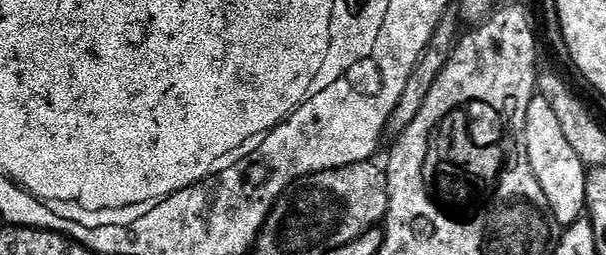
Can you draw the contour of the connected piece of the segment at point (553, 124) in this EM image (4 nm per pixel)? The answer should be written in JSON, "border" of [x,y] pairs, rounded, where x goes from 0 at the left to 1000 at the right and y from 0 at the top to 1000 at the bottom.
{"border":[[[884,369],[873,400],[873,431],[866,447],[866,557],[873,604],[873,651],[893,714],[893,745],[899,745],[899,776],[906,776],[906,808],[924,886],[937,886],[952,871],[969,831],[969,682],[972,659],[952,612],[952,588],[939,573],[939,541],[932,541],[932,510],[926,510],[926,478],[919,478],[919,447],[913,447],[913,416],[898,376]]]}

